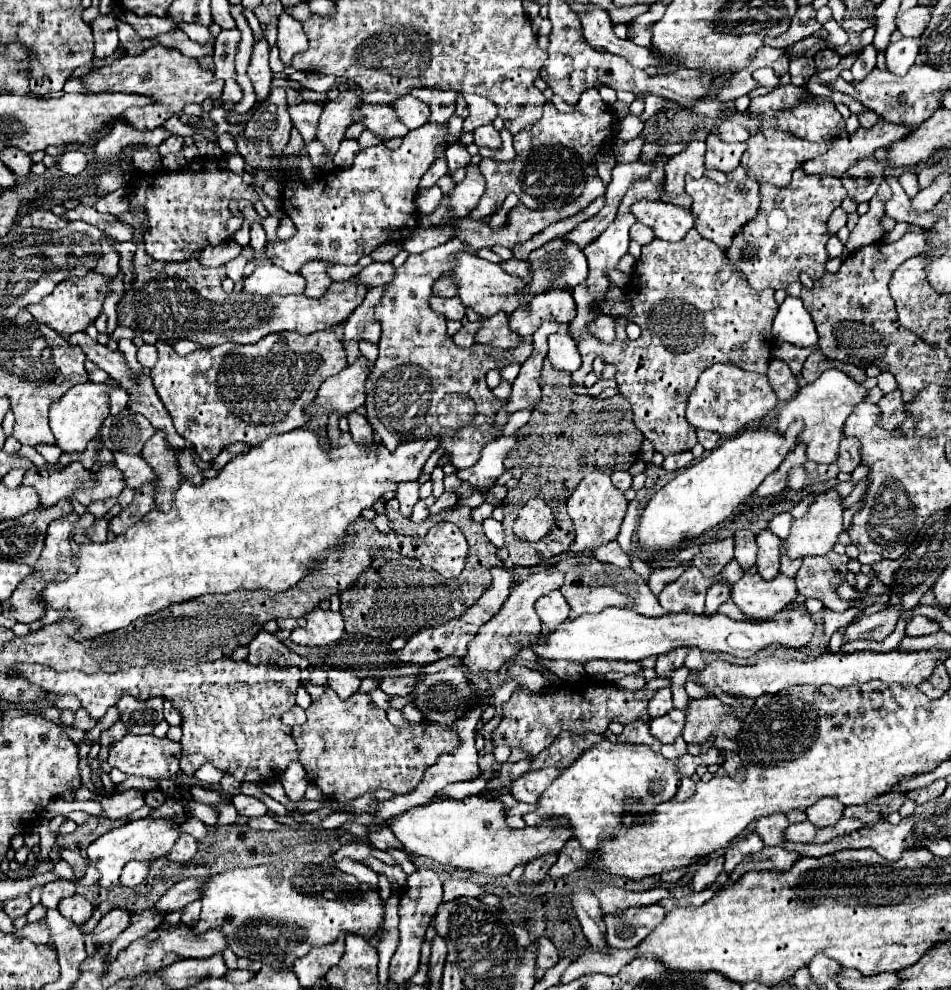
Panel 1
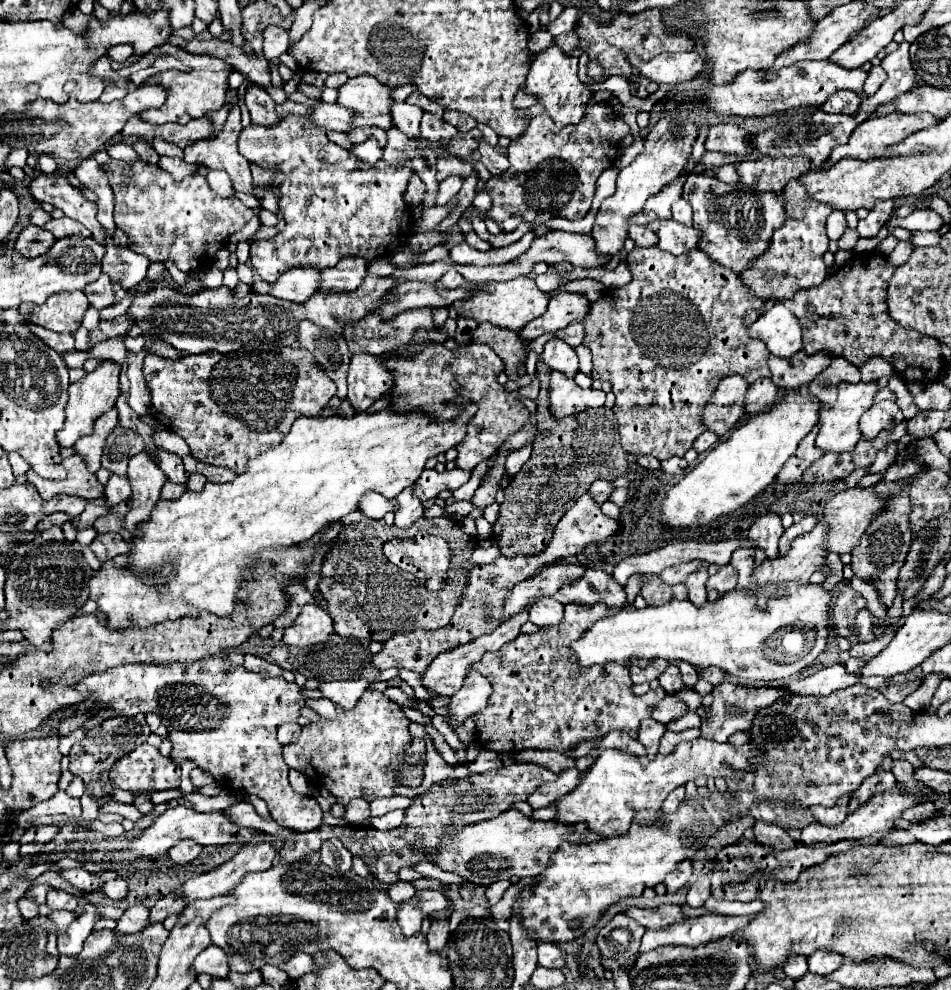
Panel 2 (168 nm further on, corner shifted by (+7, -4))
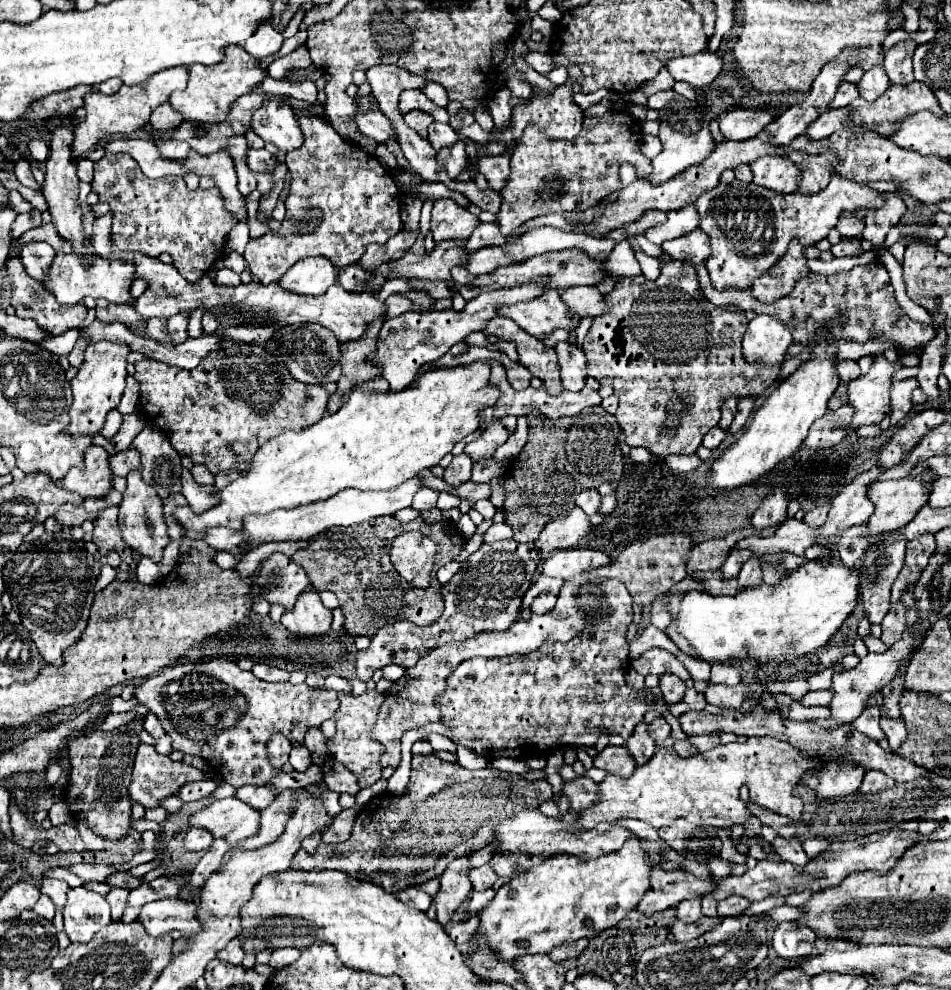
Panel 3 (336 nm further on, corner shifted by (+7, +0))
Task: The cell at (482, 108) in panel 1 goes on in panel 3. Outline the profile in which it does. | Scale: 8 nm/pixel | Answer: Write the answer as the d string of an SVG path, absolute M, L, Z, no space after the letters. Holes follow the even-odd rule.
M458 138L456 144L438 150L438 156L440 156L440 162L444 162L444 166L448 168L448 176L452 178L458 178L470 166L464 138Z

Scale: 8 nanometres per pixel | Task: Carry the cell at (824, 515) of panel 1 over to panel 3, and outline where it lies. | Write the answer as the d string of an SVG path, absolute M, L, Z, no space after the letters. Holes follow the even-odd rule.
M920 476L872 482L868 486L868 498L876 506L876 512L870 516L864 536L876 536L906 526L928 502L928 494L930 488L920 484Z

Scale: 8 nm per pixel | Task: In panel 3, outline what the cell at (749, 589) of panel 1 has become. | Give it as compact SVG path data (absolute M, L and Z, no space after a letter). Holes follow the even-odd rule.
M870 468L868 472L856 476L852 484L848 484L838 496L832 498L832 506L828 512L828 518L824 526L820 528L818 540L828 540L854 524L866 524L868 516L872 516L874 508L872 502L866 496L866 486L876 480L876 476L882 472L882 468Z

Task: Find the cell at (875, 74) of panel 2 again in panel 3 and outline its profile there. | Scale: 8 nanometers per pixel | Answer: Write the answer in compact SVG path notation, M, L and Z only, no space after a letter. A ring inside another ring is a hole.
M872 66L870 70L866 70L862 80L858 82L860 96L868 102L874 102L876 98L880 98L888 88L890 88L888 76L886 76L884 68L880 68L880 66Z

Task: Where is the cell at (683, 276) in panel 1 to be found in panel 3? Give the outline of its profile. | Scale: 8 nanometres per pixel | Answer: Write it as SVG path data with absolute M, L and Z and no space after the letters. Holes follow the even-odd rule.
M660 260L660 276L656 280L650 282L644 274L636 278L622 278L614 290L604 296L604 300L608 304L608 312L592 320L582 350L588 360L588 376L596 378L600 384L610 384L620 400L614 416L626 436L628 446L642 446L662 460L668 454L694 454L704 434L718 424L720 406L728 396L758 396L778 378L778 366L760 362L750 364L744 360L740 346L748 324L744 310L730 310L728 306L716 306L706 300L698 284L698 272L690 262ZM670 398L688 400L688 406L680 412L680 424L672 436L664 428Z

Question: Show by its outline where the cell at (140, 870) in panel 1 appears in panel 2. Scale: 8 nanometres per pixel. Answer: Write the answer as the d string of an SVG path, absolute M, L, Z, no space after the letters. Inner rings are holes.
M114 878L114 880L110 880L110 882L104 884L102 892L104 892L108 898L112 898L112 900L122 900L122 898L126 898L126 894L128 894L128 882L126 882L124 878Z

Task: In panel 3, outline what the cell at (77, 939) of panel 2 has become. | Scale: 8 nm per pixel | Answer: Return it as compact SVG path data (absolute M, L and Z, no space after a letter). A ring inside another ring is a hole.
M70 888L64 906L64 932L70 942L88 942L100 928L112 922L104 896L86 888Z

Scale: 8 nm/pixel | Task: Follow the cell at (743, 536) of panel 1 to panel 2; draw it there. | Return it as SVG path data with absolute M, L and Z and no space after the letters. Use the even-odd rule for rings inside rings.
M742 548L732 554L734 568L738 570L738 588L750 588L750 576L754 572L754 550Z

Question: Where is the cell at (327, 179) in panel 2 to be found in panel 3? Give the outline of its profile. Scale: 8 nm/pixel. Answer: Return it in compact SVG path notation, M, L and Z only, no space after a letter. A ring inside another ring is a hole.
M298 114L298 124L304 134L304 144L298 150L286 154L286 166L292 174L290 192L286 198L286 218L279 231L272 235L266 234L257 239L250 239L244 258L248 270L256 276L262 284L272 284L282 278L282 274L298 260L308 256L324 256L336 268L352 266L362 256L364 248L372 242L386 244L390 236L400 232L400 194L396 182L388 174L388 170L380 164L374 154L366 154L360 146L346 142L336 130L330 126L328 120L310 114Z

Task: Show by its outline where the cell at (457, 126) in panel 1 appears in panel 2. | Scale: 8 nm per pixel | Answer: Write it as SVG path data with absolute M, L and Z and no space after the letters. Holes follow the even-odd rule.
M424 114L422 116L422 124L420 124L420 130L422 130L422 138L424 140L430 140L430 142L442 142L442 144L448 144L450 138L454 138L458 134L458 130L450 124L446 124L444 120L438 120L436 116L432 114Z

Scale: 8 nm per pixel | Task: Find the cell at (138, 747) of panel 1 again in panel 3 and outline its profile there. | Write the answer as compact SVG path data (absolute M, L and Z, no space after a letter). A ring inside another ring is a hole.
M140 744L136 758L134 758L134 772L132 772L132 784L128 786L128 794L132 800L140 802L144 808L154 808L160 804L162 798L172 796L178 792L180 786L194 782L194 780L202 780L204 774L198 768L192 768L184 762L174 762L168 756L162 756L154 750L154 746L148 744Z

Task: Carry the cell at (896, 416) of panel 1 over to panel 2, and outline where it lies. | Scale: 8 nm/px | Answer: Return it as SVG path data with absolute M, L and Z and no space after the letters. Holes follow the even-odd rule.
M884 400L874 404L862 418L860 418L860 432L862 438L876 438L882 430L888 430L904 420L902 410L896 406L896 402Z

